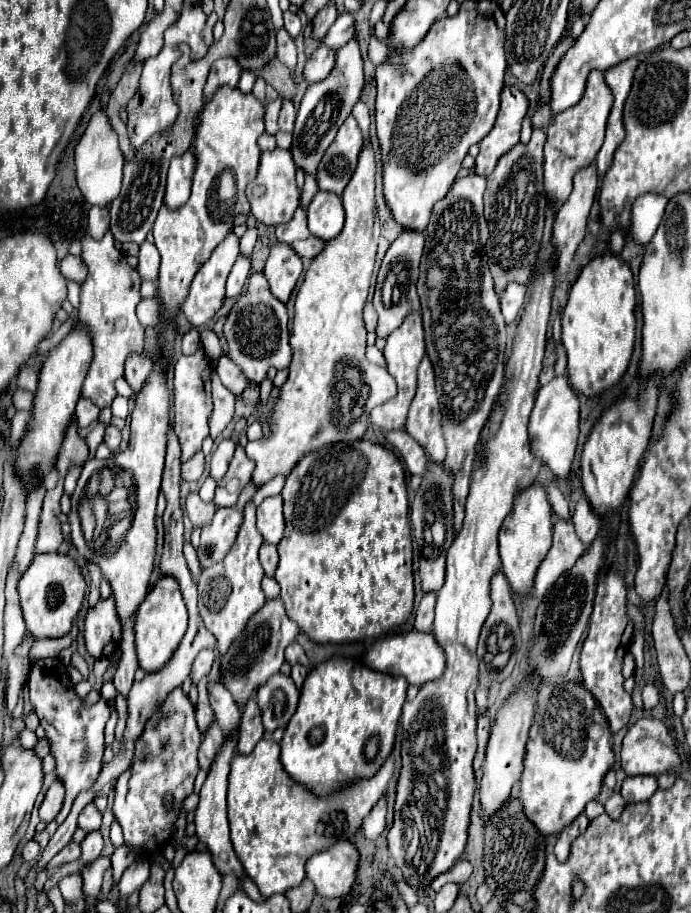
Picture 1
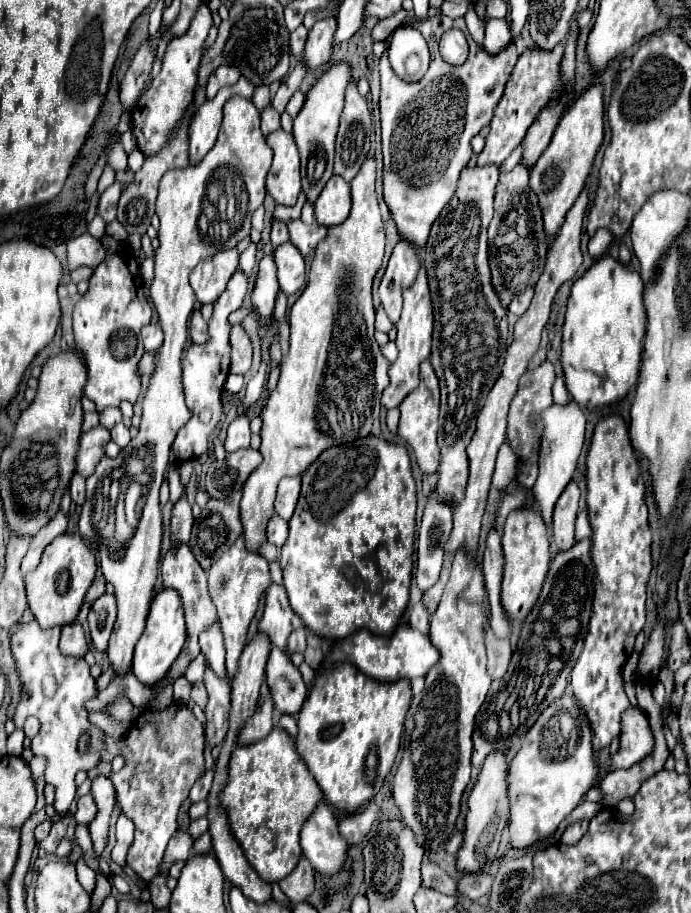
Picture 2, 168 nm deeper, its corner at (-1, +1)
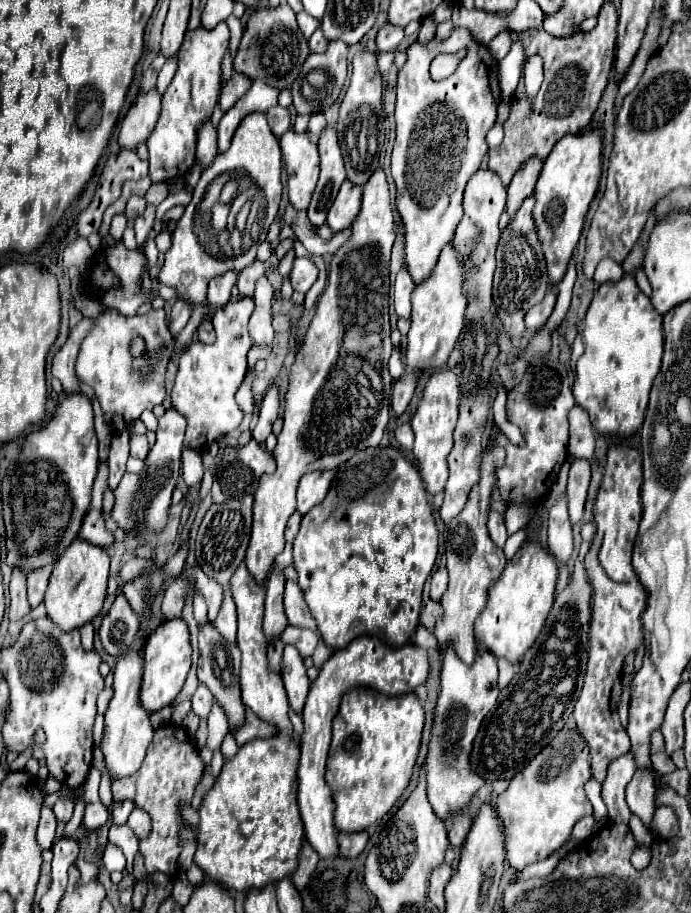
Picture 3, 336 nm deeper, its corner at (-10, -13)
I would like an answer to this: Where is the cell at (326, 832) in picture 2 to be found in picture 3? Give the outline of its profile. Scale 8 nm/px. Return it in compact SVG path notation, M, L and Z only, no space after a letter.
M356 638L344 650L336 650L334 656L322 666L316 682L310 686L310 694L302 712L304 734L300 738L300 766L298 766L298 806L304 822L306 840L316 850L322 860L332 860L338 856L338 840L334 826L334 802L332 792L324 780L326 756L332 736L332 718L338 712L340 698L354 686L370 686L388 696L410 694L428 680L430 660L428 652L420 650L416 644L406 644L402 648L384 646L380 638Z

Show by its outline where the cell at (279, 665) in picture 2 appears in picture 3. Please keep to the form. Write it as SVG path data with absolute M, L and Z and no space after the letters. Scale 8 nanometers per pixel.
M294 646L284 648L284 658L282 658L282 682L288 694L290 708L296 714L302 714L306 696L310 690L310 680L306 676L306 668L302 664L302 656L296 652Z

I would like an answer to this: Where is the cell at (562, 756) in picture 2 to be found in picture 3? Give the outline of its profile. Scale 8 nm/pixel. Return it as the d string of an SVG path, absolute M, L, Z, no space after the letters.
M564 728L536 754L536 758L510 780L506 792L496 798L496 810L506 826L506 858L514 870L544 860L570 840L574 824L588 816L584 784L592 778L588 744L576 728Z

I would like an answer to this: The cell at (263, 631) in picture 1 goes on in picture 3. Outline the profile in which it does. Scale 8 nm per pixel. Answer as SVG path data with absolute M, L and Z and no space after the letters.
M286 582L286 590L284 590L284 612L288 618L290 626L304 626L308 630L316 630L317 624L314 618L310 616L310 610L304 604L302 598L302 590L296 582Z

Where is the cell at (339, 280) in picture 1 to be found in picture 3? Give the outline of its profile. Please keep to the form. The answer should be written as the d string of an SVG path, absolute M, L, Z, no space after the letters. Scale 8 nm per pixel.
M378 170L364 184L362 208L356 222L352 224L350 240L344 242L344 246L340 246L340 250L332 256L328 284L316 302L316 314L300 342L300 350L290 372L290 384L284 400L284 426L272 452L278 468L274 474L260 478L254 494L254 524L244 562L256 582L262 582L268 576L274 558L284 550L284 528L296 510L296 486L300 478L312 470L334 470L352 458L358 450L376 448L384 436L390 416L390 394L394 382L388 372L388 358L392 350L388 324L388 264L392 244L394 222L388 182L386 174Z

